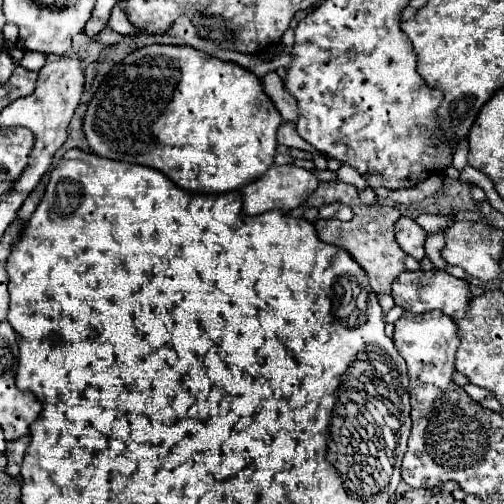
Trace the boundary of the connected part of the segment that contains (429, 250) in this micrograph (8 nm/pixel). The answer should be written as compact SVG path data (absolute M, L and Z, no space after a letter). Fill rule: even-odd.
M443 232L429 236L429 238L427 238L427 242L425 242L425 256L433 262L433 266L435 266L435 268L445 270L445 266L447 266L447 264L445 264L445 262L443 262L443 258L441 258L441 246L443 246Z

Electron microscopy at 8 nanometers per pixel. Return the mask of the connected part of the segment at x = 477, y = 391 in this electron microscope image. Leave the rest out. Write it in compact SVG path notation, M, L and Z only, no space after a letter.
M465 384L465 386L461 386L475 402L479 402L479 400L483 400L483 398L491 398L493 394L489 394L487 390L483 390L483 388L479 388L479 386L475 386L475 384Z

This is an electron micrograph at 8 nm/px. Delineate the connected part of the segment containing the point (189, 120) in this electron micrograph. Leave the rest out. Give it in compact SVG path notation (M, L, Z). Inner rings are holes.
M151 44L151 46L143 46L133 50L131 54L127 54L117 66L111 68L111 72L107 74L107 78L101 82L99 90L95 92L95 96L91 98L91 102L87 104L85 110L85 118L83 118L83 132L85 138L89 142L89 148L93 154L101 156L101 158L109 158L109 160L119 160L119 162L129 162L129 164L143 164L149 168L159 170L161 174L165 174L171 182L175 182L175 186L179 186L181 190L187 192L203 192L203 194L221 194L221 192L233 192L243 188L245 184L257 180L259 176L263 176L271 164L273 164L273 154L277 148L277 128L283 122L281 114L277 112L277 108L273 106L273 102L267 98L261 80L251 74L249 70L231 64L231 62L223 62L215 56L209 56L201 50L195 50L191 46L159 46L159 44Z

